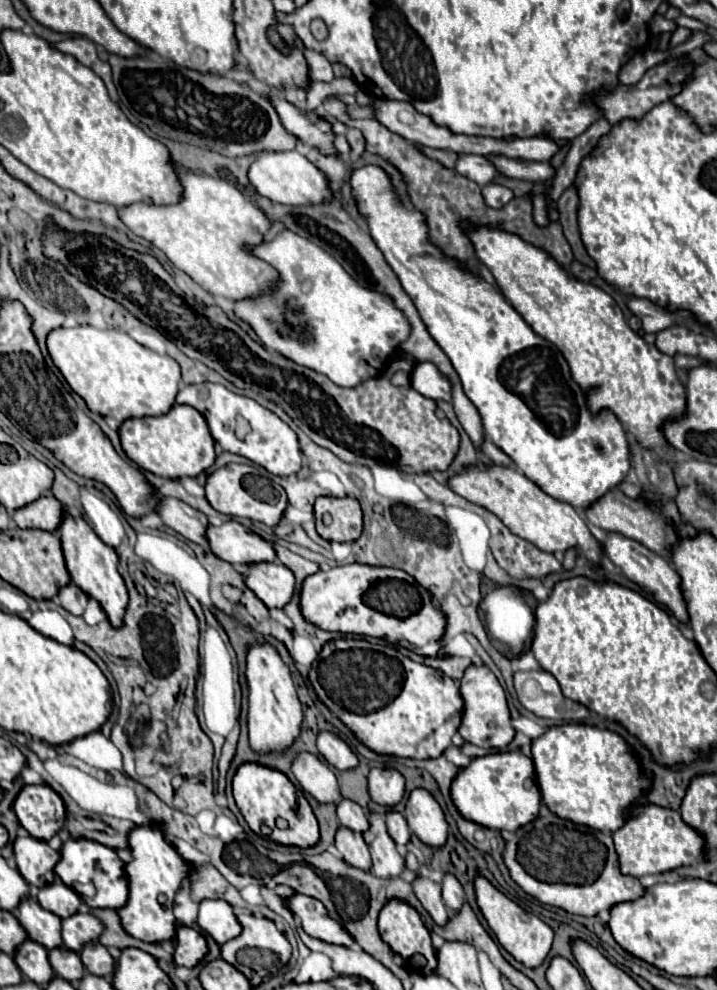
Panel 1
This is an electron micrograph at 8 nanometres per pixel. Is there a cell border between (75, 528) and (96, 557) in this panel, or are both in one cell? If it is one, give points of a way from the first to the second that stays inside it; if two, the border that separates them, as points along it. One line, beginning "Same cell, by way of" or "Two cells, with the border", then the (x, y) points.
Same cell, by way of (80, 544)

